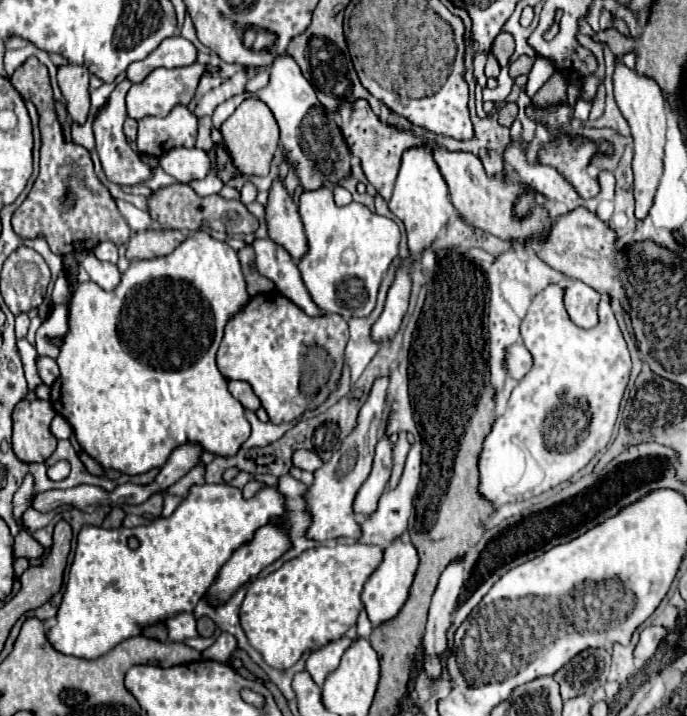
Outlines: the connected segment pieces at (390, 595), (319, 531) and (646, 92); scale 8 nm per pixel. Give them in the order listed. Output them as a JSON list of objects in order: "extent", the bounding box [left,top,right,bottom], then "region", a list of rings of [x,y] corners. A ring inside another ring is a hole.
[{"extent":[361,537,419,625],"region":[[[397,537],[397,539],[393,539],[393,543],[389,547],[383,549],[383,561],[371,573],[371,577],[367,579],[367,583],[363,587],[363,593],[361,593],[361,601],[367,609],[373,625],[389,621],[399,613],[399,609],[407,601],[409,587],[413,583],[417,565],[419,565],[419,557],[417,557],[417,549],[413,547],[411,541],[401,541],[401,537]]]},{"extent":[305,377,389,543],"region":[[[381,377],[375,381],[369,399],[359,411],[359,423],[355,431],[343,441],[341,449],[333,453],[333,457],[325,463],[325,467],[321,467],[321,471],[319,469],[315,471],[315,481],[313,485],[309,485],[305,493],[307,513],[311,515],[311,525],[307,529],[309,539],[325,543],[329,539],[339,539],[339,537],[347,537],[347,539],[361,537],[361,527],[355,521],[355,513],[353,513],[353,501],[371,471],[371,461],[373,461],[373,453],[377,445],[377,429],[379,429],[383,407],[385,407],[387,383],[389,383],[387,377]]]},{"extent":[613,59,671,219],"region":[[[615,59],[615,73],[613,73],[613,85],[615,85],[615,101],[621,109],[623,117],[631,125],[631,135],[635,139],[635,157],[633,157],[633,173],[635,173],[635,217],[643,219],[651,205],[653,195],[657,191],[661,171],[663,171],[663,147],[665,147],[665,129],[667,129],[667,115],[671,113],[671,107],[667,105],[665,93],[659,89],[659,85],[651,77],[639,75],[635,69],[629,69],[625,63]]]}]

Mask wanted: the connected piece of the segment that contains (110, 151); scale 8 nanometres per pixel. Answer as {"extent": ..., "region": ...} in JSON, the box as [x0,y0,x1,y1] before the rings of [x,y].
{"extent":[93,79,153,185],"region":[[[123,79],[121,83],[117,83],[117,87],[113,89],[111,93],[111,99],[109,103],[99,111],[95,123],[93,123],[93,131],[95,131],[95,141],[97,141],[97,153],[99,153],[99,159],[101,159],[101,165],[103,165],[103,171],[107,175],[109,181],[117,183],[117,185],[139,185],[139,183],[145,183],[153,177],[153,167],[143,163],[141,157],[129,147],[125,135],[123,135],[123,121],[127,117],[125,113],[125,95],[131,87],[131,81]]]}

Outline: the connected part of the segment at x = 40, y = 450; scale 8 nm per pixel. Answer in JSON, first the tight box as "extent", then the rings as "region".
{"extent":[13,401,57,463],"region":[[[19,401],[13,411],[13,451],[23,463],[51,457],[57,447],[57,437],[49,429],[55,415],[49,401]]]}

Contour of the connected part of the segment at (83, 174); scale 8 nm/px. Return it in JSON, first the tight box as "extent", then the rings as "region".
{"extent":[11,57,131,255],"region":[[[29,57],[11,75],[11,83],[25,99],[33,101],[33,105],[37,107],[41,129],[41,171],[27,199],[13,213],[11,223],[15,233],[27,239],[45,237],[51,251],[57,255],[91,251],[103,241],[111,241],[117,247],[127,243],[131,237],[131,229],[119,213],[115,199],[97,179],[89,151],[77,143],[67,143],[63,139],[63,131],[53,107],[53,91],[47,67],[39,65],[35,57]]]}

